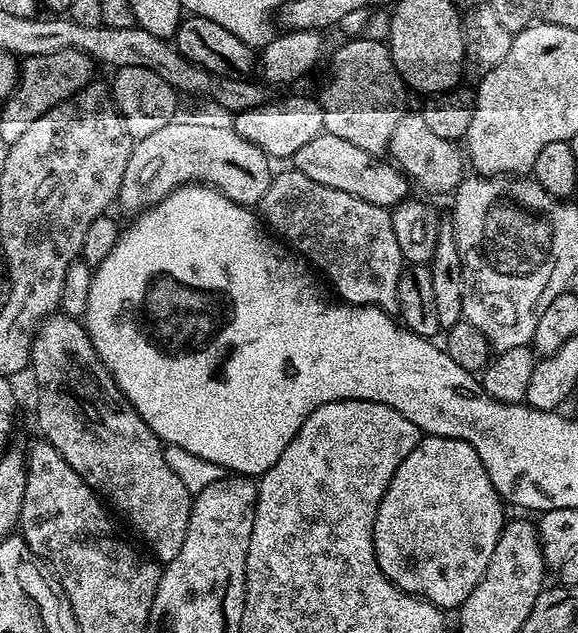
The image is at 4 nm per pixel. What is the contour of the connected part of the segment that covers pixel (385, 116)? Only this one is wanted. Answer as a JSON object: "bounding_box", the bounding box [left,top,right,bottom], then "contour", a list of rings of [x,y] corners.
{"bounding_box":[319,35,407,154],"contour":[[[360,35],[341,42],[329,65],[330,81],[319,94],[325,132],[339,135],[339,139],[347,139],[347,143],[368,153],[384,154],[399,119],[407,112],[407,86],[401,80],[385,41]]]}

